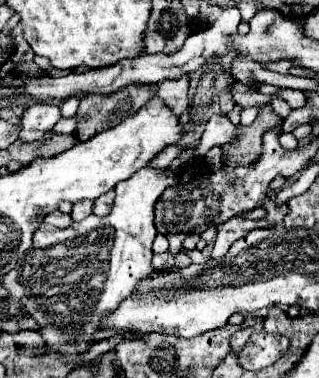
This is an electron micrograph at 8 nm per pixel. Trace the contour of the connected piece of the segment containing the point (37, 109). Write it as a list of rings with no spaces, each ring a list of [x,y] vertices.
[[[37,102],[31,108],[27,108],[21,116],[21,134],[19,138],[25,142],[35,142],[43,138],[47,132],[53,130],[57,120],[61,118],[59,106]]]

